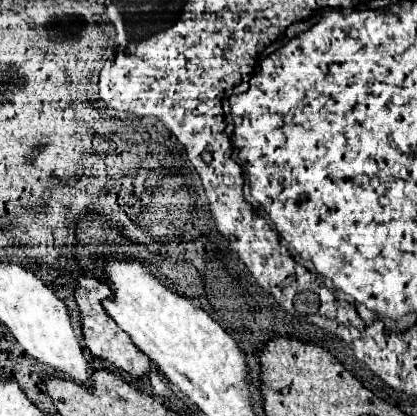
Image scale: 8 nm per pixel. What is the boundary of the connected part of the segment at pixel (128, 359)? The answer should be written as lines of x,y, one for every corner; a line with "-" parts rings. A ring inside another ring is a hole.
79,276
77,278
77,288
75,288
75,302
79,306
79,316
81,316
81,328
83,328
83,338
85,338
85,346
103,360
113,362
119,370
129,372
131,376
143,376
149,372
155,372
153,364
149,362
149,358
135,348
135,344
131,342
131,338
119,330
119,326
115,324
115,320
105,314
105,308
101,304
101,300
105,300
111,294
111,288
107,284
97,284
93,278
89,276

